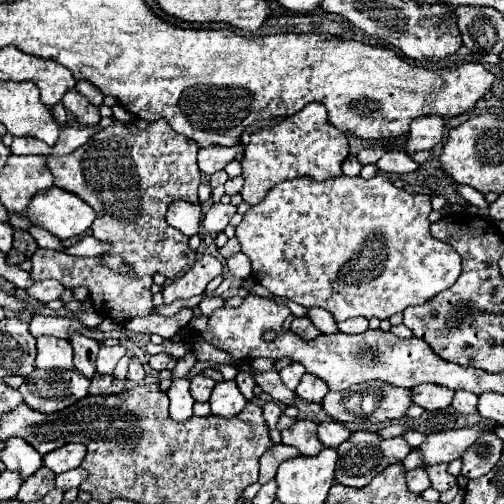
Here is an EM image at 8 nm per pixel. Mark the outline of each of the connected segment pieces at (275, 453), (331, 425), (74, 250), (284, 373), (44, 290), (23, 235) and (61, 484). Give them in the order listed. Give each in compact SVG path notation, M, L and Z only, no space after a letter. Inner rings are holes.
M274 444L270 446L262 458L260 458L260 484L266 484L270 482L274 476L276 476L276 470L278 466L284 462L284 460L290 460L290 458L296 458L300 452L294 448L294 446L284 446L284 444Z
M322 422L318 428L318 440L326 448L338 448L350 438L350 430L340 422Z
M84 236L78 244L70 246L68 250L64 250L66 254L74 254L74 256L100 256L104 252L108 252L110 244L106 242L98 242L94 236Z
M290 362L286 368L280 370L280 378L282 378L282 382L284 382L290 390L296 390L296 386L298 386L298 382L300 382L300 378L302 378L304 372L306 372L306 370L302 368L302 364Z
M42 280L42 282L36 282L32 288L28 288L28 294L46 304L50 300L60 298L60 294L64 290L66 288L62 288L62 284L58 284L58 280Z
M16 228L16 230L14 230L12 248L10 248L10 252L6 254L6 262L12 264L12 266L20 266L24 260L30 260L30 256L36 252L36 248L38 248L36 240L34 240L26 230Z
M74 468L74 470L70 470L70 472L64 472L64 474L58 474L56 476L56 486L62 490L62 492L68 492L68 490L72 490L72 488L80 488L80 484L86 480L86 476L88 476L88 472L86 472L86 468Z

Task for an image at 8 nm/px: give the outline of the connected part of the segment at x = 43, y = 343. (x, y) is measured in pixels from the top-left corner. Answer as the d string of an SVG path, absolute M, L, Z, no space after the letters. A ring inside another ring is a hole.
M40 336L36 338L36 366L42 370L76 370L72 360L72 348L66 340L54 336Z

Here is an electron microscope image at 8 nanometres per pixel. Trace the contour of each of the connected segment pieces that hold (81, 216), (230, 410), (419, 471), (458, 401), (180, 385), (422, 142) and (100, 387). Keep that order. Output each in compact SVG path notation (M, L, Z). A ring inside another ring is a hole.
M52 186L34 196L28 216L34 224L46 228L60 240L66 240L72 236L84 236L92 226L96 212L78 196Z
M222 380L214 386L214 392L210 396L210 408L212 414L216 416L224 416L224 418L232 418L236 416L244 406L246 406L246 398L242 396L238 384L234 380Z
M414 468L414 470L406 472L406 486L408 486L410 492L422 494L430 486L430 480L428 480L426 470L424 468Z
M458 390L454 400L452 400L452 406L456 412L460 414L476 414L476 406L478 406L478 396L472 394L472 392L466 392L466 390Z
M174 378L166 394L170 398L170 416L174 416L174 420L186 420L192 416L194 398L190 396L188 378Z
M438 116L416 118L410 124L410 134L406 138L406 152L414 154L420 150L432 150L442 140L444 124L446 124L446 120L442 120Z
M94 374L90 382L90 394L120 394L126 388L126 382L112 374Z

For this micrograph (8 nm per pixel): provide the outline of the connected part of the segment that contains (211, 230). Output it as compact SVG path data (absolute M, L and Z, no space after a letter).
M214 202L208 212L204 214L204 220L202 220L202 226L208 234L216 236L220 234L228 224L230 224L230 218L236 214L236 206L232 204L222 204L222 202Z

